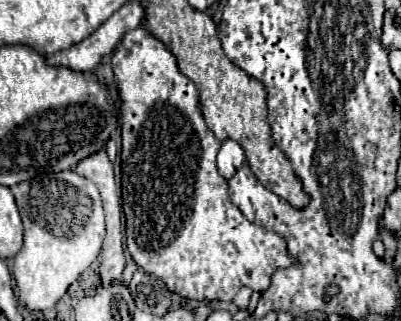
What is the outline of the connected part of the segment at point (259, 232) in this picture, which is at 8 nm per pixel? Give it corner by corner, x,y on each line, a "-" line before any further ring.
141,27
137,31
129,31
121,39
121,43
117,45
117,49
113,53
111,65
113,65
113,73
115,73
119,99
121,99
121,131
123,131
123,153
121,153
121,161
123,161
121,163
121,171
123,171
121,179
123,181
121,183
123,183
123,213
127,217
127,249
129,249
129,255
133,257
133,261
137,263
137,267
141,267
145,273
151,273
151,275
163,279
165,287
171,293
177,293
179,297
195,299
195,301
225,301
225,303
231,303
241,287
251,287
253,291
259,291
259,293
265,291
269,287
273,271
293,263
291,255
287,253
287,245
285,245
283,237
279,237
277,233
267,231
259,225
249,223
243,217
243,213
231,203
229,193
227,193
227,179
221,177
217,173
217,167
215,167
215,157
217,157
217,149
221,147
221,141
205,125
205,119
199,111
199,91
193,85
193,81
187,79
179,71
173,53
159,39
155,39
149,31
141,31

